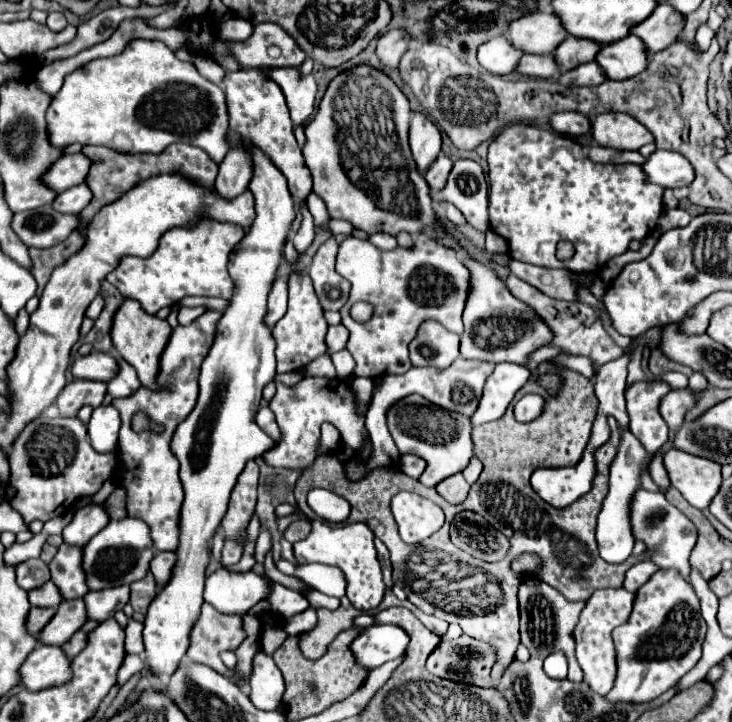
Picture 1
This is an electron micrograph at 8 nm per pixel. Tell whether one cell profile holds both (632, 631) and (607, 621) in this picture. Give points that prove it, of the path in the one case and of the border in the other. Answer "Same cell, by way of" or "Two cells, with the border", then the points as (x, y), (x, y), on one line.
Two cells, with the border (606, 697), (613, 689), (618, 672), (616, 648), (612, 633), (615, 628), (626, 624), (627, 620), (629, 620), (633, 611), (636, 593)

